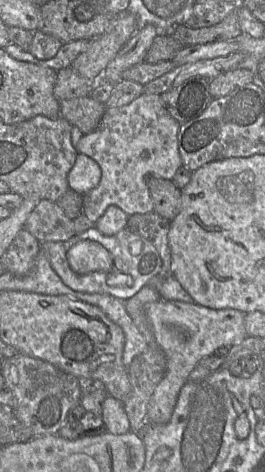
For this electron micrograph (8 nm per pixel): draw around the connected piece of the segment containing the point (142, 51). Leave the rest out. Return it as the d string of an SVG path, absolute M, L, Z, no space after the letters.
M152 24L140 27L105 68L101 79L117 83L128 68L144 61L159 30Z

